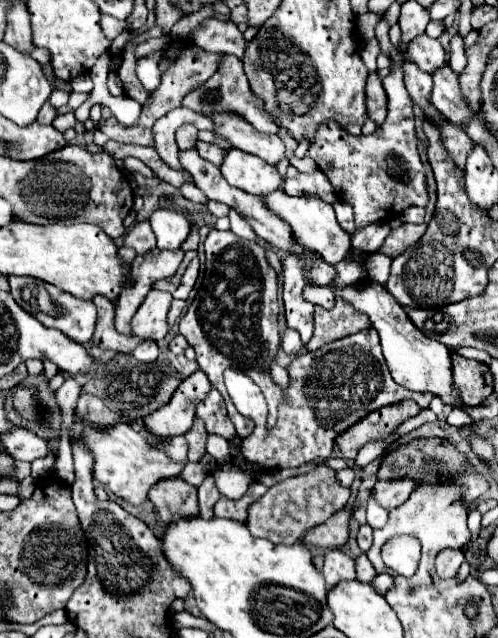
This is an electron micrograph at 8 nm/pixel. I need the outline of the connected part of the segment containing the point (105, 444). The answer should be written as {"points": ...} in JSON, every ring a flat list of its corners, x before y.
{"points":[[79,420,83,428,87,428,87,446,91,448,95,456,95,468,93,476,101,484,105,484,115,496,123,498,125,502,133,506,141,506,147,500,147,494,151,486,155,486,161,480,169,478,179,478,181,470,185,468,187,462,175,462,171,460,165,452,153,448,143,432,131,430,127,424,115,424,109,430,95,430,83,420]]}

